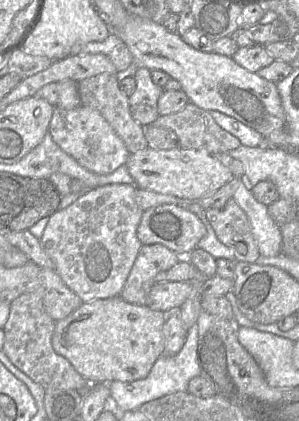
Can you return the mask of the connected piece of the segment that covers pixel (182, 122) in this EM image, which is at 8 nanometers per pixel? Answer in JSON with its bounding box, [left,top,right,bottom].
[151,102,241,154]

